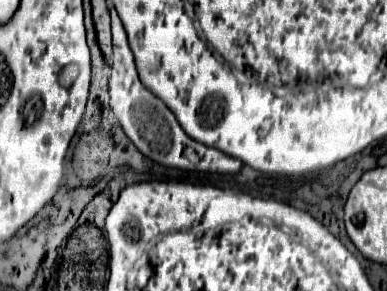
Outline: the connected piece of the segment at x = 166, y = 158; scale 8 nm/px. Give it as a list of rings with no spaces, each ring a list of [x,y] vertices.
[[[111,6],[111,30],[113,30],[113,64],[111,64],[111,78],[109,78],[109,106],[121,124],[123,132],[127,138],[135,144],[135,148],[151,158],[153,162],[167,166],[167,168],[179,168],[179,170],[189,170],[189,172],[219,172],[219,174],[237,174],[241,170],[241,160],[231,158],[223,154],[217,148],[209,148],[201,142],[195,142],[189,138],[179,122],[175,120],[173,112],[155,96],[151,94],[139,80],[133,54],[127,44],[127,34],[121,24],[119,14]]]

